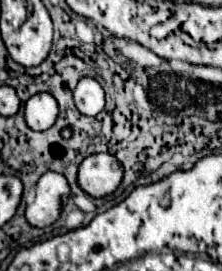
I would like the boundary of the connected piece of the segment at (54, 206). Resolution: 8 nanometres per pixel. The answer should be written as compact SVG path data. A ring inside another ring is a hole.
M45 172L35 186L35 200L25 208L25 218L35 228L53 224L69 198L69 184L63 174Z

